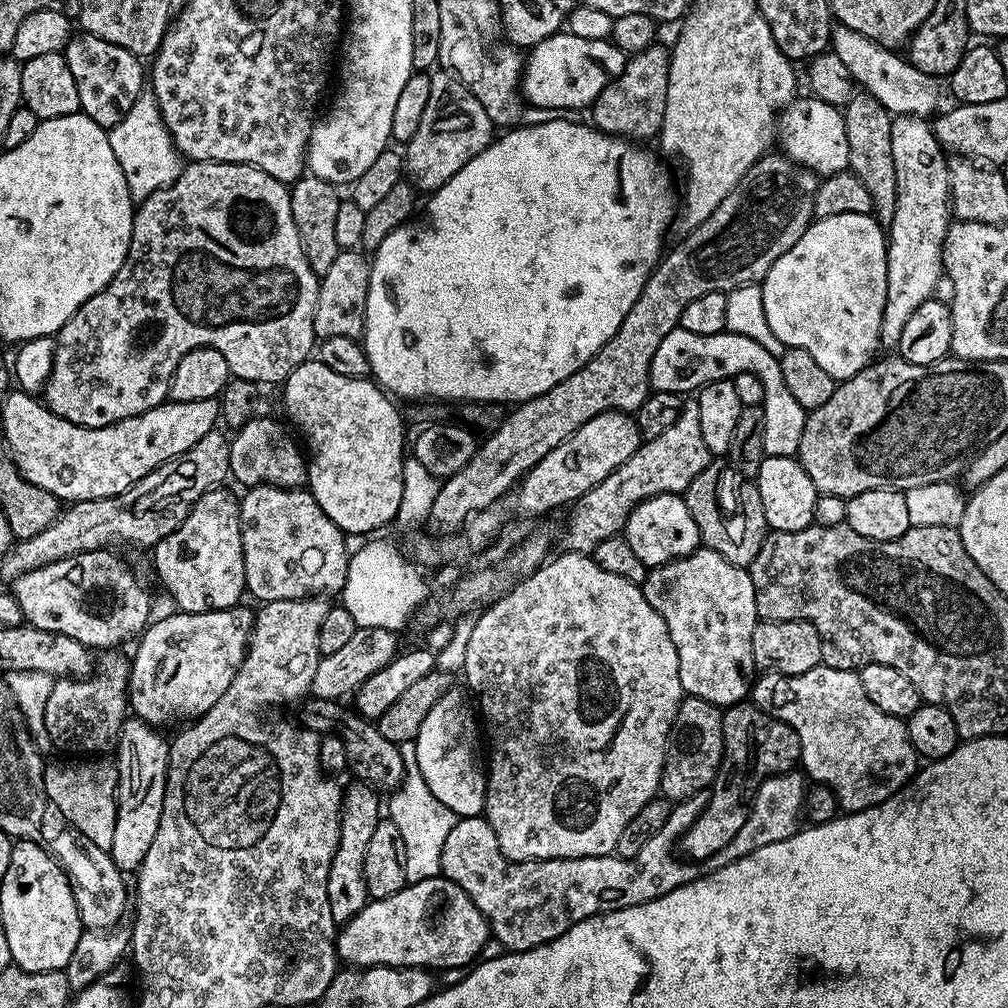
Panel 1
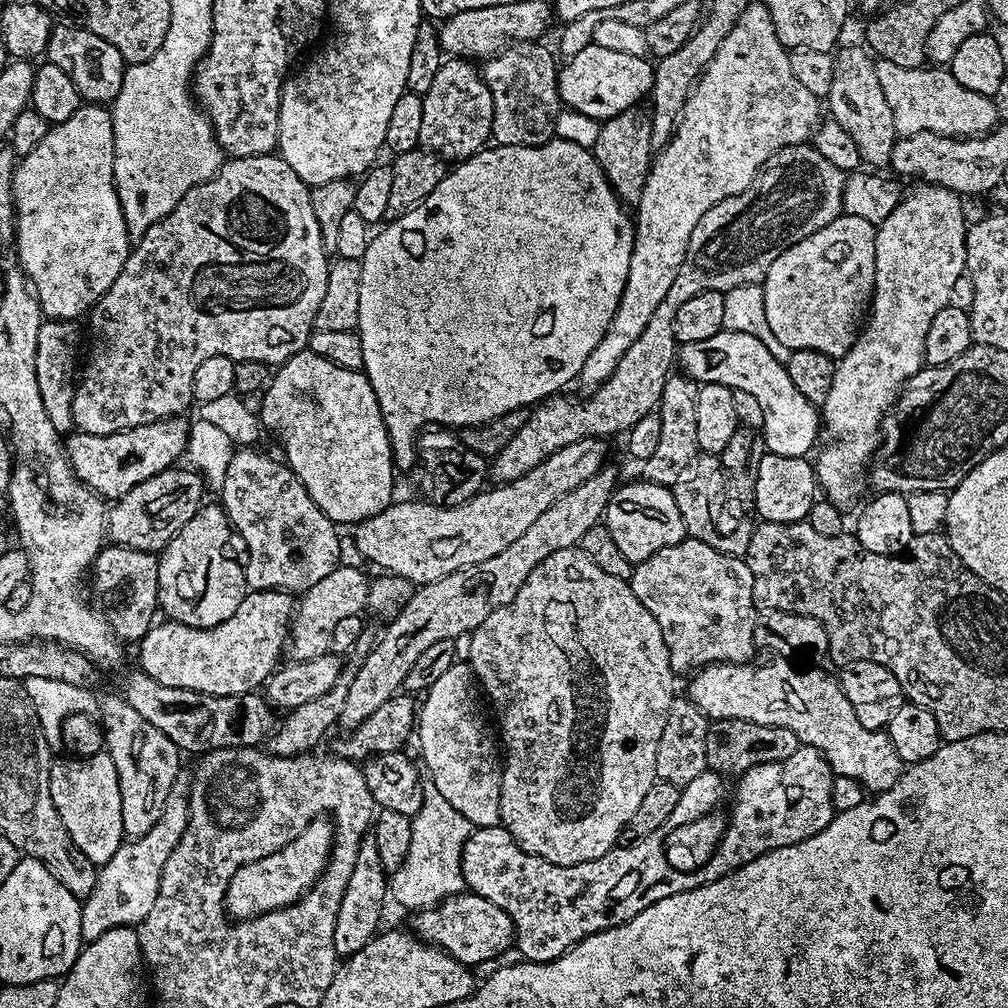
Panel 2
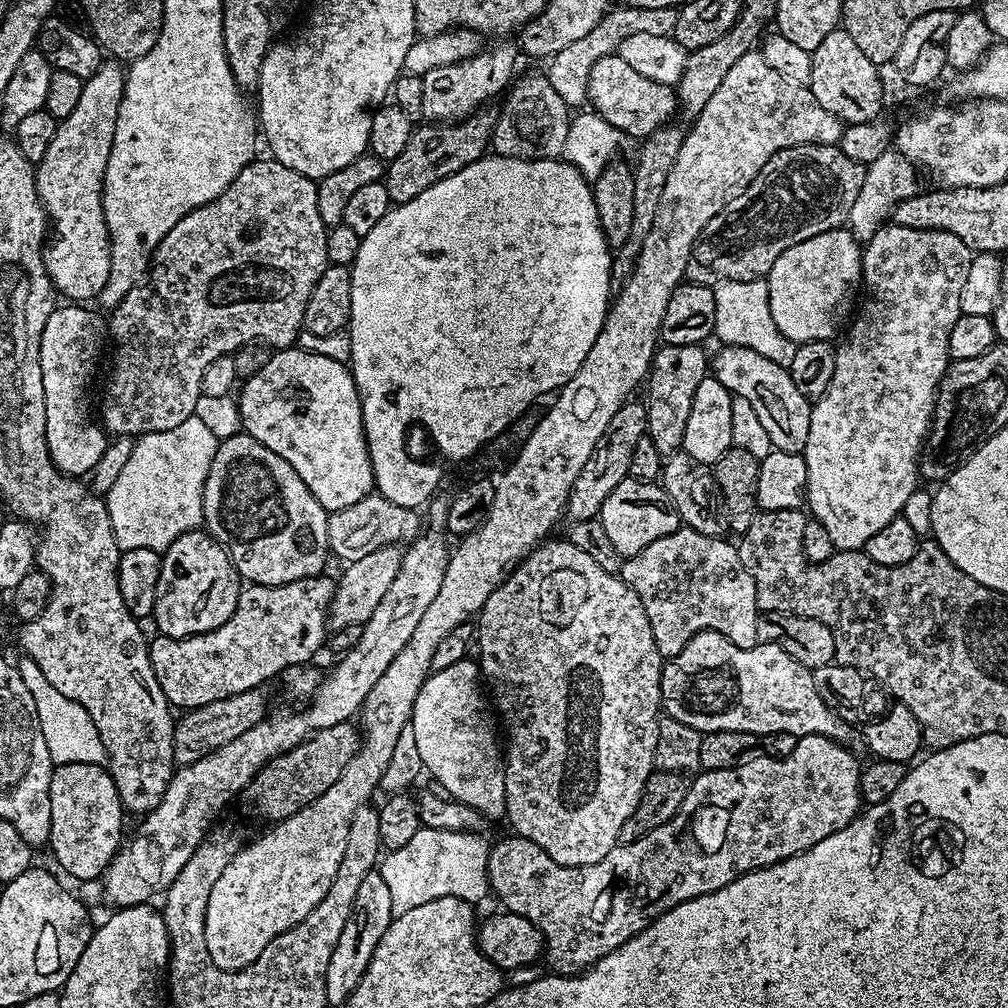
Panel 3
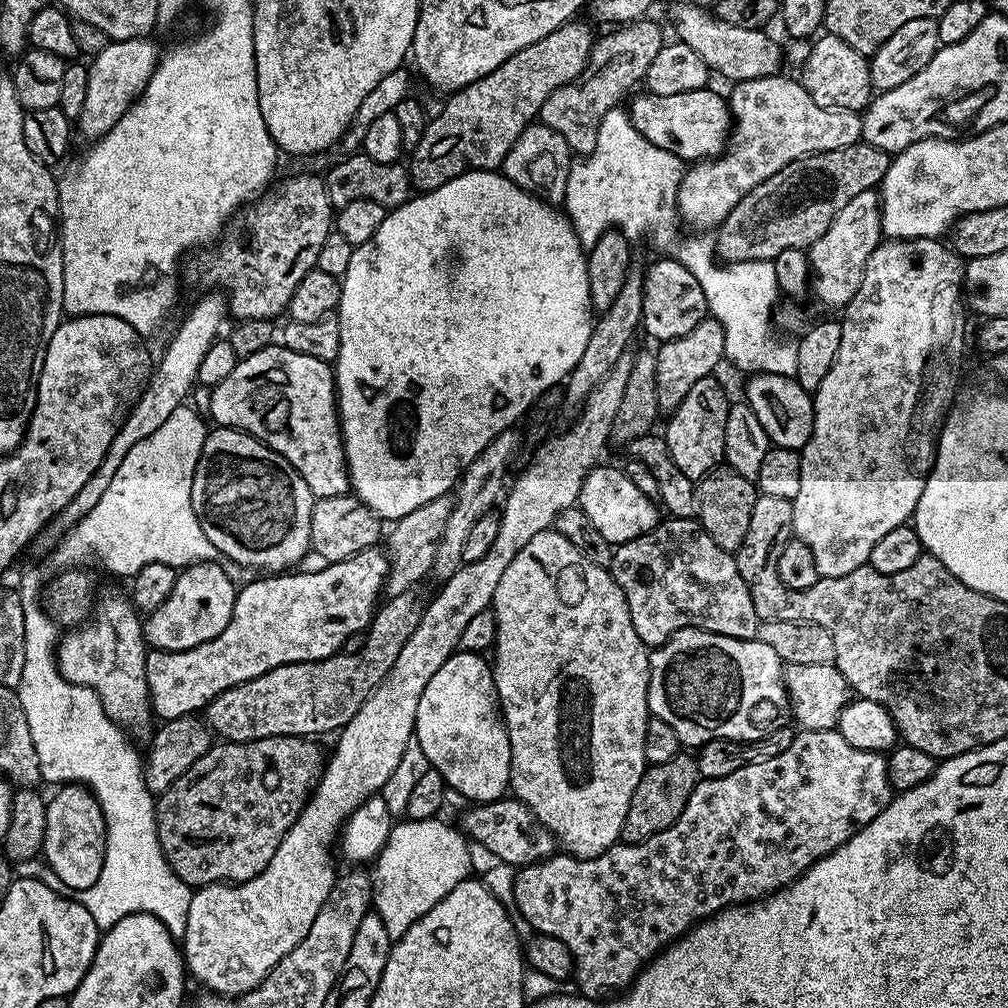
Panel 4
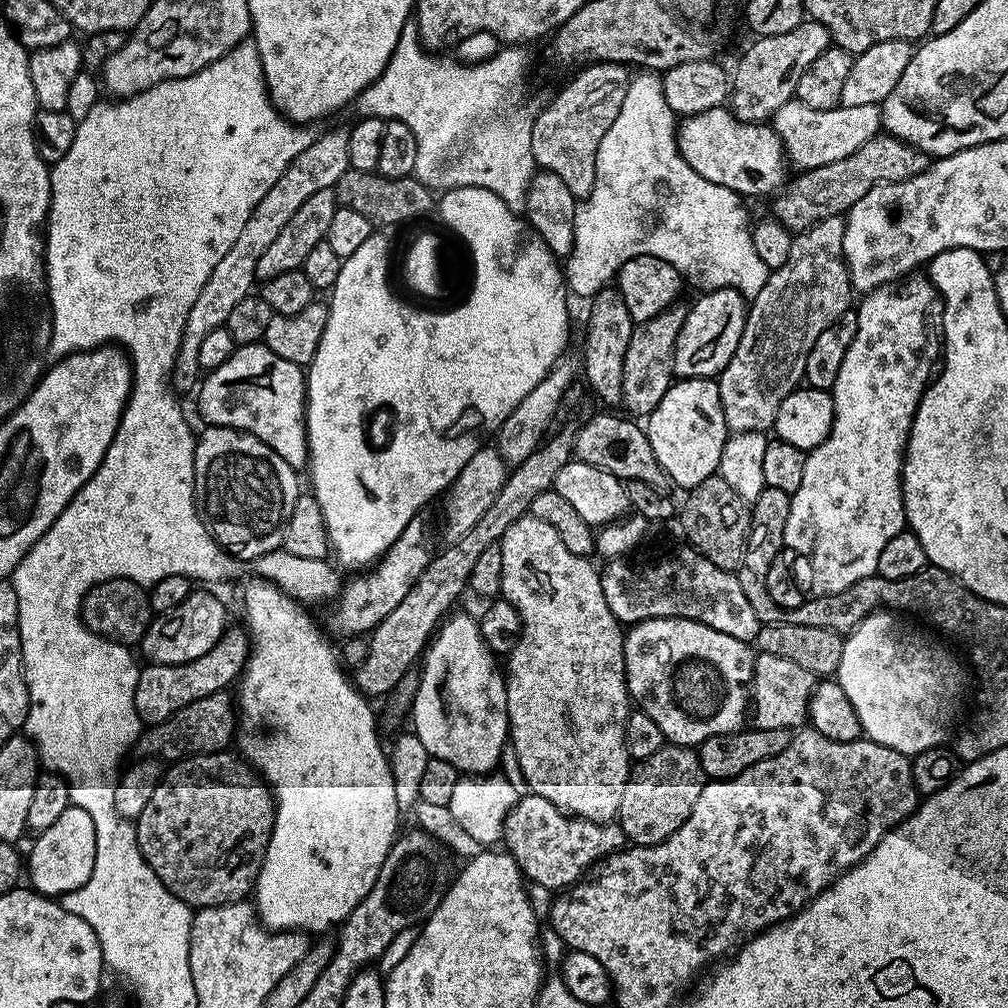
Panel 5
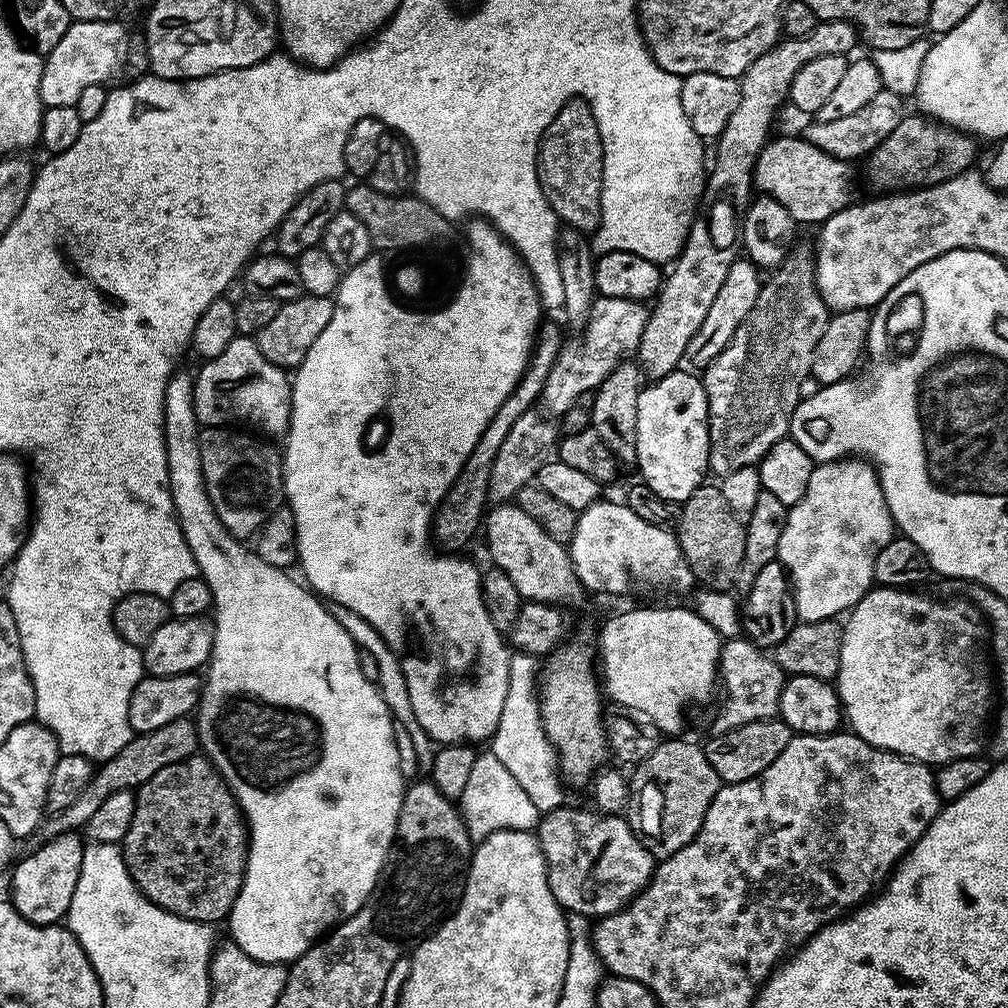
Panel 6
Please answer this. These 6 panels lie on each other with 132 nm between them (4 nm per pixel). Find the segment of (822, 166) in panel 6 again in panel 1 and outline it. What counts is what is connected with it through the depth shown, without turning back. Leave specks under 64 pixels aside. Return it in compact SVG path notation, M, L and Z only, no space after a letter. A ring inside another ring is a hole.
M561 30L555 32L550 38L546 38L542 42L535 44L531 50L527 53L524 62L524 75L522 77L522 95L529 105L532 104L536 108L584 108L587 109L598 98L598 94L602 94L602 90L606 90L606 86L611 84L616 79L618 74L622 74L624 69L624 61L626 59L626 53L621 50L617 44L612 43L611 39L607 40L595 40L594 38L578 38L578 34L569 32L567 30Z

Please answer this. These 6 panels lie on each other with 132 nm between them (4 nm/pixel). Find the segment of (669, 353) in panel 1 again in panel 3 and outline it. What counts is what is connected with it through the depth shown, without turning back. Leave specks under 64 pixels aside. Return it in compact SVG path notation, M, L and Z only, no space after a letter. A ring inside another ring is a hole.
M730 344L719 350L721 352L717 356L713 355L710 360L711 375L722 382L722 386L726 386L726 390L733 396L746 398L746 402L754 406L762 426L766 426L766 434L770 434L773 449L803 453L806 438L810 434L812 404L798 391L798 386L794 386L788 369L742 346Z

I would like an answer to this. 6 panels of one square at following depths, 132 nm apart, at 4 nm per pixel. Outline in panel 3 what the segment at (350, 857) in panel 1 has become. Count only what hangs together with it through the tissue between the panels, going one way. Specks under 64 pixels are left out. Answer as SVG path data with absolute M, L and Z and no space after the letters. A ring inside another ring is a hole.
M373 870L362 878L358 886L354 906L350 906L350 918L346 918L346 926L338 938L338 946L334 946L334 954L330 954L330 966L326 966L326 998L328 1004L342 1006L354 994L354 986L362 982L362 974L366 974L366 966L370 966L370 958L374 958L374 946L382 942L382 934L393 922L390 890L378 870Z

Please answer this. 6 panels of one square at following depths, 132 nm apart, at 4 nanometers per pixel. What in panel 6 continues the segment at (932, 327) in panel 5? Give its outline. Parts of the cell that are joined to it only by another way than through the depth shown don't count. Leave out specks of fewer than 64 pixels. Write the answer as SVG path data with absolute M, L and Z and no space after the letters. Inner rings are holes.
M845 458L836 460L832 464L816 464L810 474L810 483L806 486L806 494L802 494L800 501L791 505L788 509L788 521L782 530L782 538L778 538L778 550L776 551L776 559L783 564L788 572L797 617L803 622L822 622L847 613L873 587L874 558L878 558L879 552L882 551L882 546L886 546L886 542L890 542L893 535L894 525L890 514L890 506L886 506L886 498L882 494L880 480L876 477L875 467L869 461L863 458Z

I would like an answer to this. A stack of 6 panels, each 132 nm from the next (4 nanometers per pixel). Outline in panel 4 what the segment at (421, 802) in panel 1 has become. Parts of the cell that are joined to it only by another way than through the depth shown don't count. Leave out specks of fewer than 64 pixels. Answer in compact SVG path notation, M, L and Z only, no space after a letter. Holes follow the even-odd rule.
M433 818L430 820L409 820L393 823L388 840L384 843L379 856L374 861L374 867L371 869L372 877L372 908L382 918L386 926L386 934L390 934L392 941L398 941L422 914L426 914L435 904L442 902L458 882L469 879L473 871L471 858L468 853L469 841L465 833L459 827L451 828L448 824L443 824L443 819Z

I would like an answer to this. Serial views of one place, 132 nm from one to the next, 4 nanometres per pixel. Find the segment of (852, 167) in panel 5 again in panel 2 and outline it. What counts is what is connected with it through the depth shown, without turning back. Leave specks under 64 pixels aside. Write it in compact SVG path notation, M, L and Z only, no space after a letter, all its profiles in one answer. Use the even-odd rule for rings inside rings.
M811 143L795 144L778 150L760 168L760 173L742 190L742 194L726 198L718 202L718 206L710 206L706 214L702 214L698 226L694 226L694 234L690 234L688 252L682 258L682 266L678 266L678 274L666 298L654 310L650 322L646 322L646 330L634 338L634 344L626 354L622 354L622 362L614 366L614 374L606 378L606 382L595 389L585 400L576 396L557 394L549 396L547 400L535 405L528 413L526 426L510 438L510 446L502 450L490 460L490 480L493 485L509 484L522 474L534 470L550 454L562 450L562 446L570 446L570 442L578 442L587 436L609 438L626 434L638 422L638 418L646 418L646 414L657 411L660 407L662 390L666 386L668 377L673 375L674 365L678 360L678 345L674 334L674 314L678 314L678 306L694 298L694 294L703 292L727 292L729 288L746 286L747 284L760 284L774 258L778 258L791 244L802 242L802 238L810 238L822 226L834 222L841 215L844 207L844 181L846 173L830 158L822 158L818 150Z

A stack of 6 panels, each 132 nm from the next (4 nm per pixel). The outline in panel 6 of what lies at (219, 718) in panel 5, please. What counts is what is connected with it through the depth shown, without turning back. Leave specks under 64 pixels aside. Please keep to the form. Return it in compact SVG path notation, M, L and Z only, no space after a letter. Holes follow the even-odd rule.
M188 718L166 722L166 726L158 726L158 730L153 732L133 735L132 740L126 742L126 746L118 750L118 754L114 754L114 758L103 761L93 771L90 782L86 782L86 790L78 794L74 803L66 806L66 810L51 813L40 821L39 839L45 842L53 840L56 836L66 836L83 829L90 822L94 810L98 810L98 806L102 806L102 802L106 802L110 794L141 788L150 778L154 778L154 774L158 774L158 770L162 770L162 766L170 766L174 762L182 762L186 758L197 755L199 748L200 735L196 732L195 723Z

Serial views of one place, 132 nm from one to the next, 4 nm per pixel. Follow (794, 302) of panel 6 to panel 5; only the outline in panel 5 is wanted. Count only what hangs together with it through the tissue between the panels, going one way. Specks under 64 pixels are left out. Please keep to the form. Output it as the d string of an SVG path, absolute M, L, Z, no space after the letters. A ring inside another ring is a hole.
M844 216L826 218L819 220L813 228L807 228L802 235L793 235L786 262L771 269L766 286L762 286L762 290L758 290L758 294L751 297L738 350L734 350L734 358L730 358L730 362L718 377L722 410L729 433L767 433L775 425L778 406L782 406L784 399L801 387L806 370L806 354L810 354L814 338L818 338L818 334L822 334L826 326L842 318L842 314L853 307L854 289L848 280L848 267L842 250L844 221Z

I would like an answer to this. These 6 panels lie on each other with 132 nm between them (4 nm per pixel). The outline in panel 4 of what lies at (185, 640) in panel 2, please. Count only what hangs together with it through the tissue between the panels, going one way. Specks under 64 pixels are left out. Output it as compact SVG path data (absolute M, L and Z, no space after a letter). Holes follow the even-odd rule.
M377 546L362 550L345 560L331 561L320 572L285 570L279 574L261 575L261 580L249 579L243 585L245 588L241 587L237 591L232 617L222 634L190 650L148 652L146 682L153 713L161 721L190 716L207 708L208 703L228 688L250 682L278 666L335 656L343 649L350 634L364 632L371 625L388 583L388 565L387 551Z

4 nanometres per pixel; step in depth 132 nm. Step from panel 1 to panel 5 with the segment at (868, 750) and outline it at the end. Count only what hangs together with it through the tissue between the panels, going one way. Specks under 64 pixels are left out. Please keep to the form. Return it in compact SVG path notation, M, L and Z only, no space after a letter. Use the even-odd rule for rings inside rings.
M654 618L644 620L641 624L631 625L624 637L624 673L628 678L629 697L638 705L639 711L650 714L654 722L658 722L658 730L662 730L665 741L685 746L699 746L711 736L721 736L741 731L745 727L744 715L750 712L750 689L752 687L752 671L756 665L754 648L749 641L730 638L730 634L722 634L722 630L714 630L702 622L694 622L686 618Z

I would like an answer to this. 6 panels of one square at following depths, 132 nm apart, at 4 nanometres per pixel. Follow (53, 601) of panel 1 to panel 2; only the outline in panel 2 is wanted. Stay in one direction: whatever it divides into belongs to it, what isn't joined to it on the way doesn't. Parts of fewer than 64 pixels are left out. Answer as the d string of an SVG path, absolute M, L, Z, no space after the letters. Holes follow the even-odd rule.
M117 546L101 548L100 553L96 556L96 561L92 563L90 596L100 615L112 627L112 633L115 634L117 640L138 642L154 627L160 602L158 594L159 565L159 559L151 552Z

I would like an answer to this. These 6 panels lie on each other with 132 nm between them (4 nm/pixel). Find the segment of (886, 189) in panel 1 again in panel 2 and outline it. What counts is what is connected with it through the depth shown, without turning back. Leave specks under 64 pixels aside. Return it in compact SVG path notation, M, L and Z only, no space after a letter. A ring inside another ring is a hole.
M863 47L843 48L834 56L834 82L830 82L830 94L826 97L827 111L829 108L831 119L836 120L850 138L854 138L861 161L869 169L887 169L892 162L898 133L894 126L894 114L890 114L886 94L882 94L882 85L878 82L876 60Z

